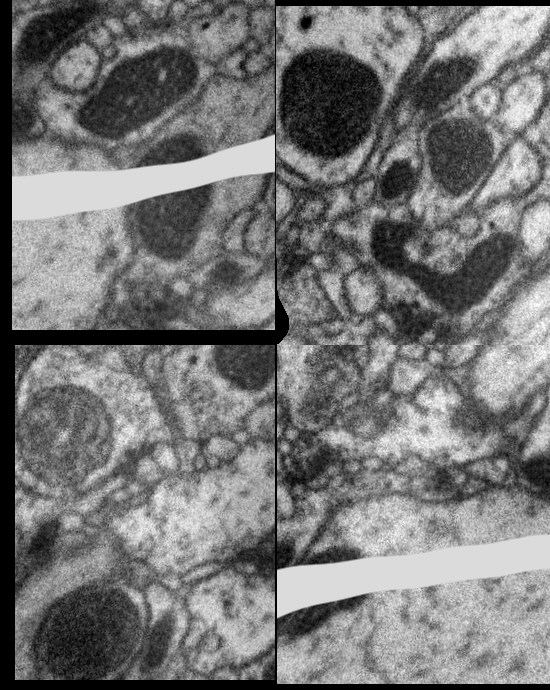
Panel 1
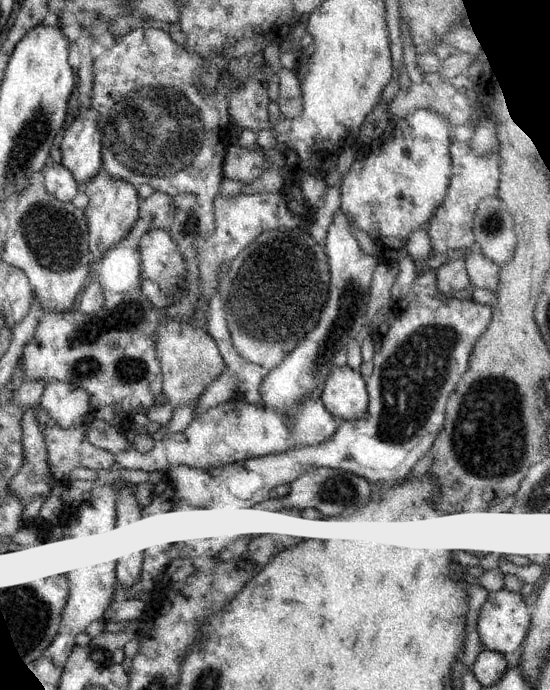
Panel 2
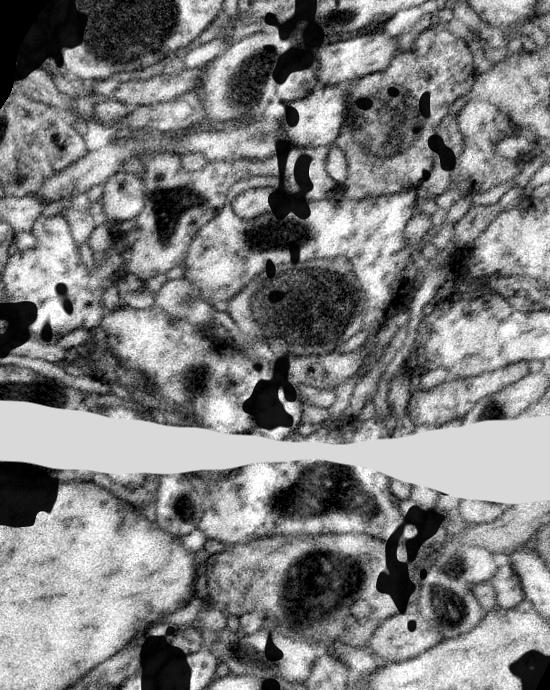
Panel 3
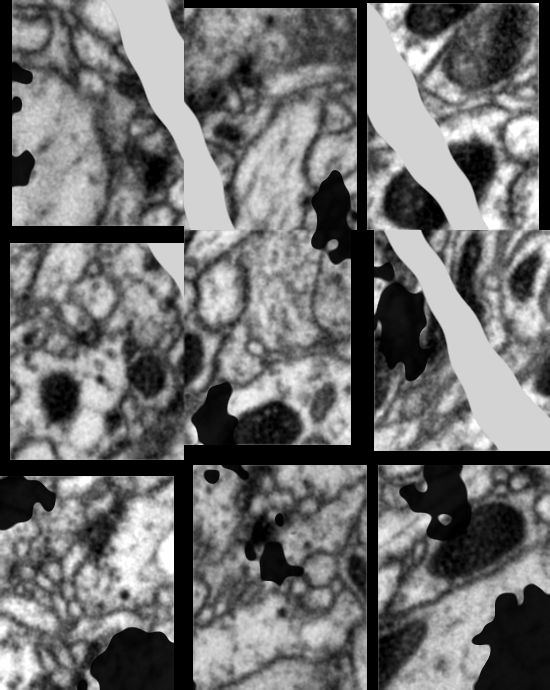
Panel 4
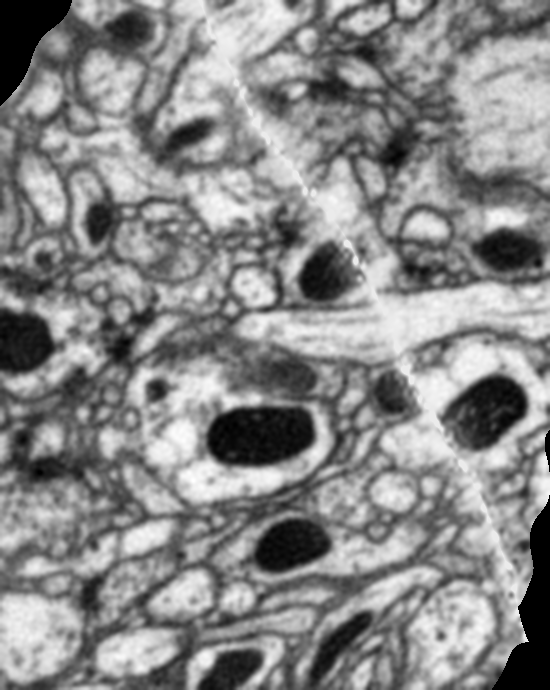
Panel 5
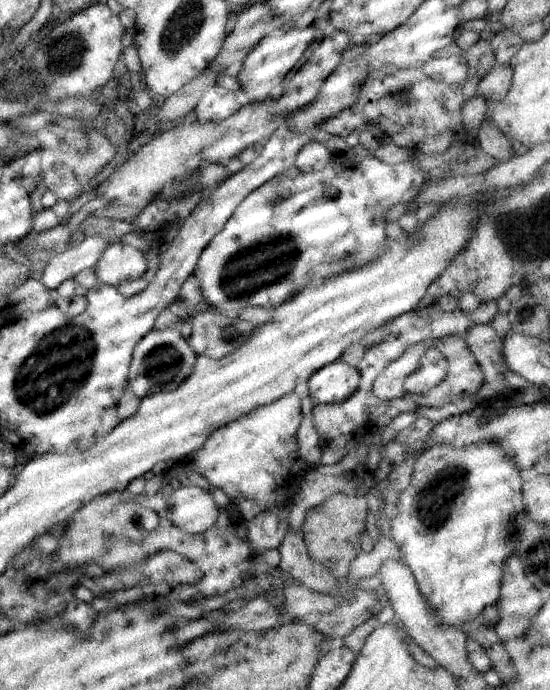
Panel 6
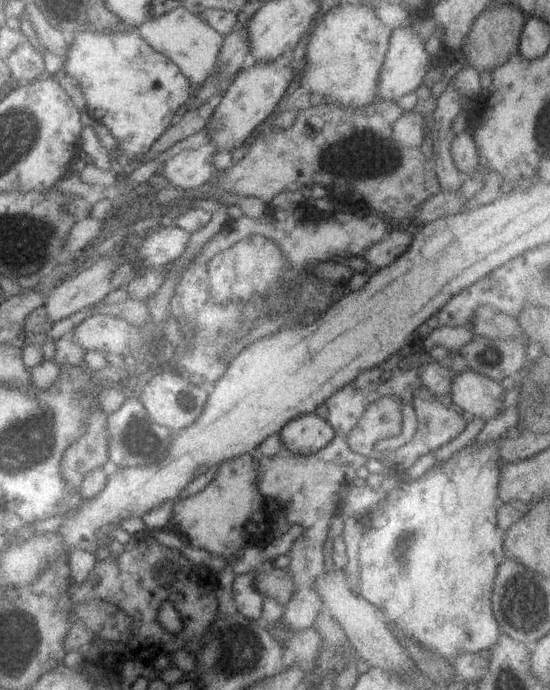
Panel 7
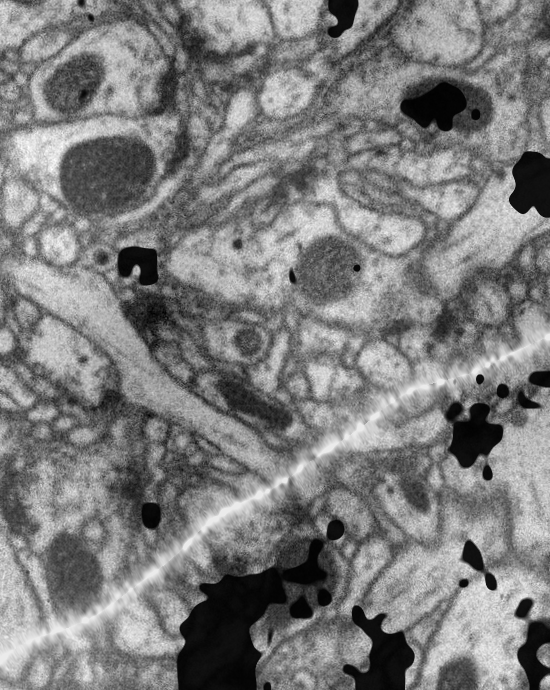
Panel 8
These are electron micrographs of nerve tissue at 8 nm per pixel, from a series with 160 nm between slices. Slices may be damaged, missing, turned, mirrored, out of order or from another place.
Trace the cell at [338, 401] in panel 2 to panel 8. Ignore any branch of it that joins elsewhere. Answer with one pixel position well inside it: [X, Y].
[383, 366]

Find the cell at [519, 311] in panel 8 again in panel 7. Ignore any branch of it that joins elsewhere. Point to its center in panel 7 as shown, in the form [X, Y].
[479, 396]

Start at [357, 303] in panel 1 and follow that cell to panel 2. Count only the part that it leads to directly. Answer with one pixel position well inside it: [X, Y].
[68, 405]

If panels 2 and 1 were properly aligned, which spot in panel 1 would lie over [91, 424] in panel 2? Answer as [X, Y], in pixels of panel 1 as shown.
[389, 318]

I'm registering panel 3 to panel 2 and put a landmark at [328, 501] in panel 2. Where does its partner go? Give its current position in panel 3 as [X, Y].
[167, 497]

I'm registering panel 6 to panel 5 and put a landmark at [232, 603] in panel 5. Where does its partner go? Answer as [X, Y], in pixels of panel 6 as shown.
[204, 100]

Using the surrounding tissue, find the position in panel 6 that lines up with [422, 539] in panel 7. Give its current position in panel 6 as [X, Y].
[451, 482]

